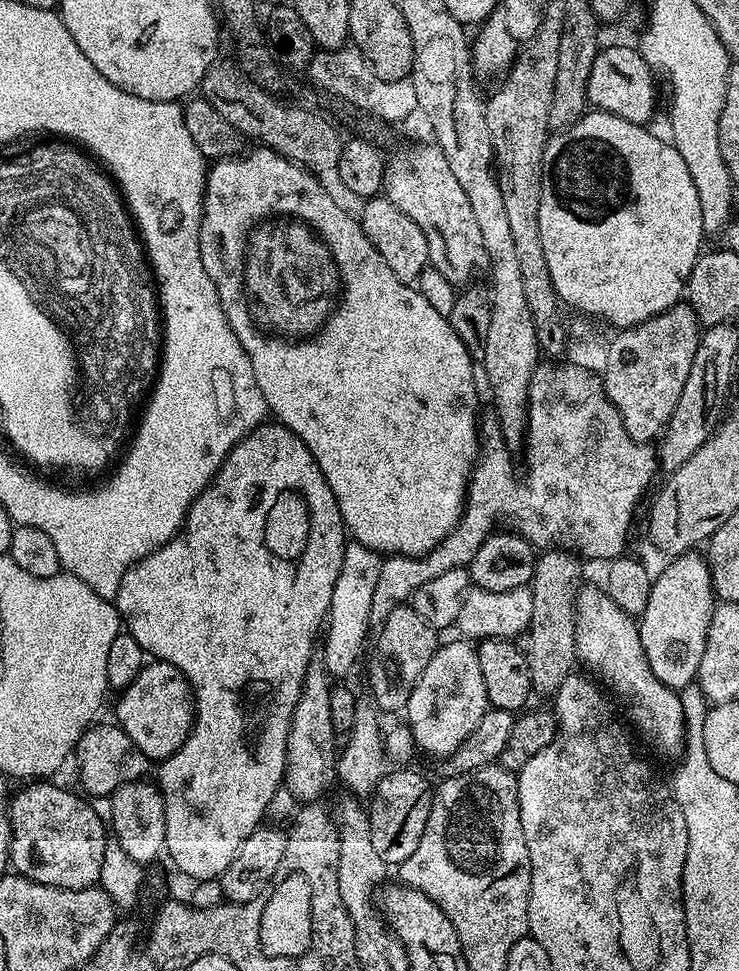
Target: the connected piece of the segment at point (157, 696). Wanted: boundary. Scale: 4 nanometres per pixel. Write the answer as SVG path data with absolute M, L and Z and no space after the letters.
M153 659L145 663L144 669L130 682L130 686L119 693L120 701L116 704L115 723L122 729L123 735L137 748L141 757L152 762L159 762L168 756L180 751L186 738L192 733L192 721L196 719L196 706L192 687L188 680L178 671L173 664L164 660Z

